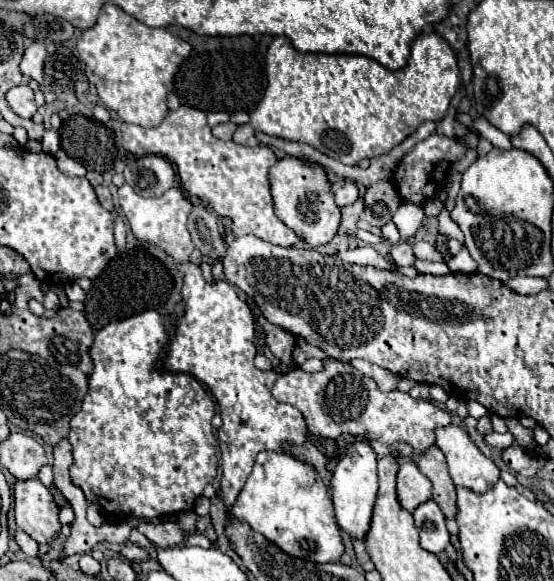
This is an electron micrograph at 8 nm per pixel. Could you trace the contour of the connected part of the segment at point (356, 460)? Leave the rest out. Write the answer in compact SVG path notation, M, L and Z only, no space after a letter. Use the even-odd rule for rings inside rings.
M361 435L347 447L343 459L337 463L331 477L331 497L335 505L337 523L351 537L359 537L359 539L365 537L371 521L375 495L377 495L377 455L369 445L369 439Z

